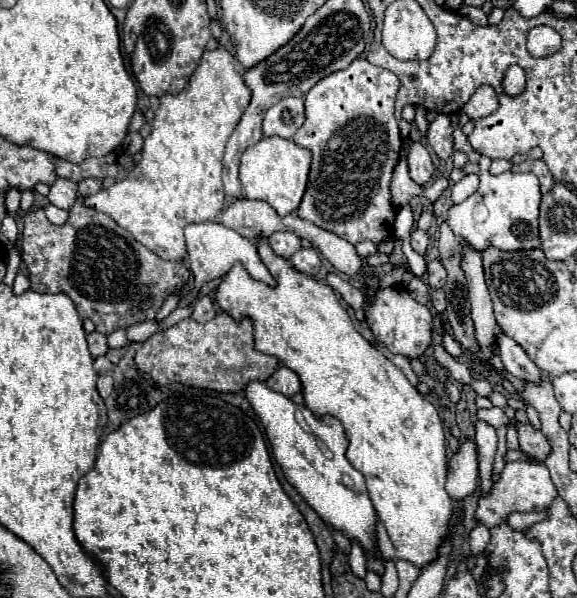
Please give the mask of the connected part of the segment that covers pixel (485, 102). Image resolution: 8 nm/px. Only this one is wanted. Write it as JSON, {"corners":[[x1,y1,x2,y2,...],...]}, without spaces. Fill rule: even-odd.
{"corners":[[479,86,475,90,475,94,471,96,471,100,463,106,463,112,471,120,477,120,481,116,487,116,487,114,495,112,497,106,499,106,499,100,497,100,495,88,493,86]]}

